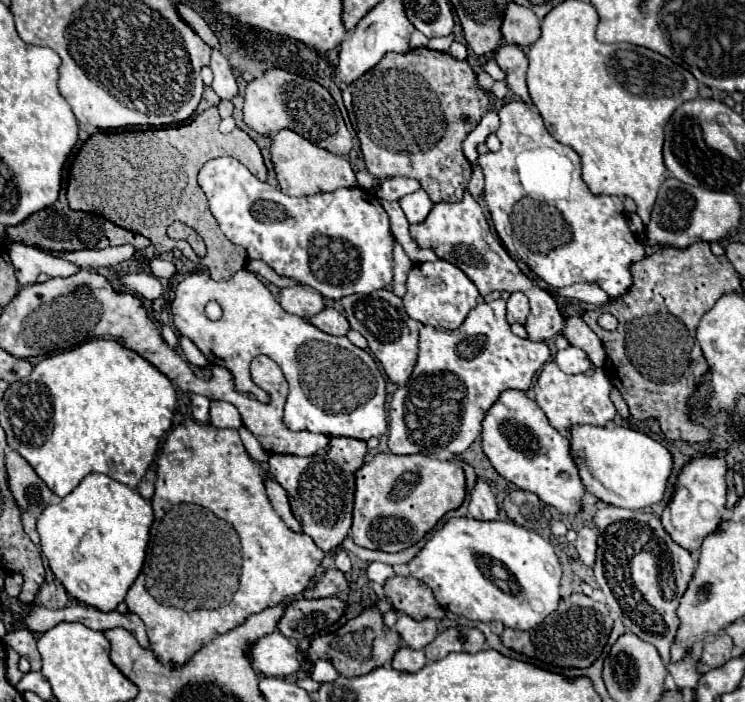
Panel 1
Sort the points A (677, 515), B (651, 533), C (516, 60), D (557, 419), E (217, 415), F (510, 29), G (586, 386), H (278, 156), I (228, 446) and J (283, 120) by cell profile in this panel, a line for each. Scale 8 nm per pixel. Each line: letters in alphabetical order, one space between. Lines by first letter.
A
B
C
D G
E
F
H
I
J

